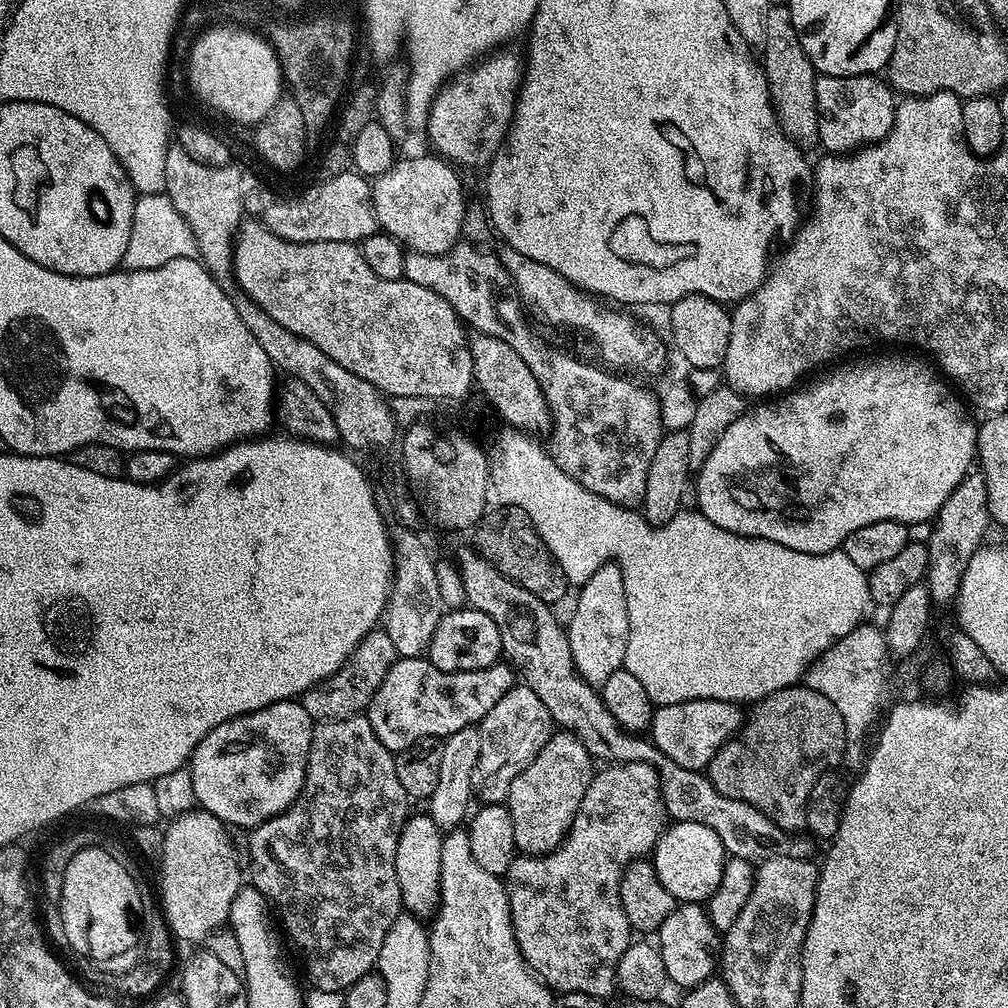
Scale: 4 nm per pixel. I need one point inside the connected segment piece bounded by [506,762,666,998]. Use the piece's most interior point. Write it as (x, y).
(567, 914)

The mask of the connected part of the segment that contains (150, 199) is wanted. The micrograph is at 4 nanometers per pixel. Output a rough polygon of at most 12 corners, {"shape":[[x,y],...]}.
{"shape":[[164,192],[137,195],[122,264],[154,270],[197,255]]}

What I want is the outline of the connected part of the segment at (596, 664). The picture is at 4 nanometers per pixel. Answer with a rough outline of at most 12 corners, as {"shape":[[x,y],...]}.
{"shape":[[604,562],[566,620],[593,686],[624,667],[630,620],[621,567]]}

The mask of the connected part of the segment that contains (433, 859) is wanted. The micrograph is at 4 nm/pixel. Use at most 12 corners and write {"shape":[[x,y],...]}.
{"shape":[[409,815],[396,837],[403,911],[421,922],[440,906],[444,836]]}

